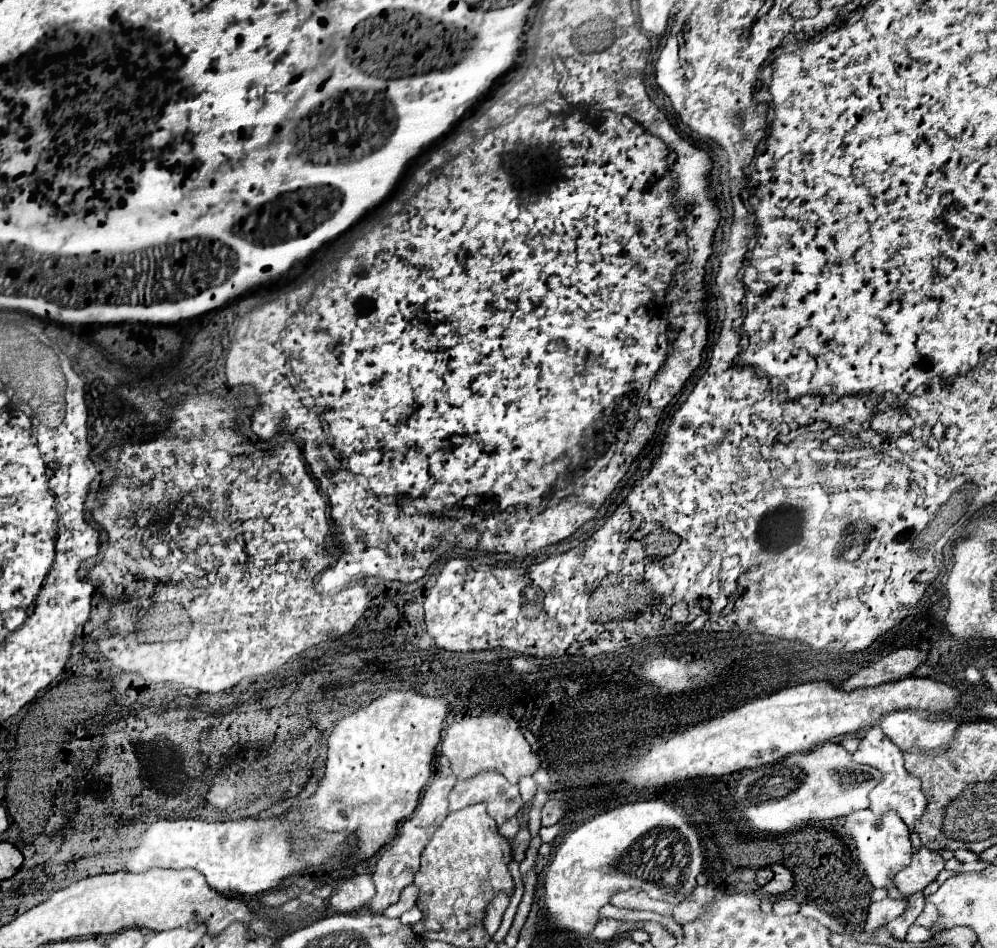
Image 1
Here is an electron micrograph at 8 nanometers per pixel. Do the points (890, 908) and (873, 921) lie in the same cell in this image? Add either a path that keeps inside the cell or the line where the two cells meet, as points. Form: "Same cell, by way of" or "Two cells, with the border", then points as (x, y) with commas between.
Same cell, by way of (880, 912)

